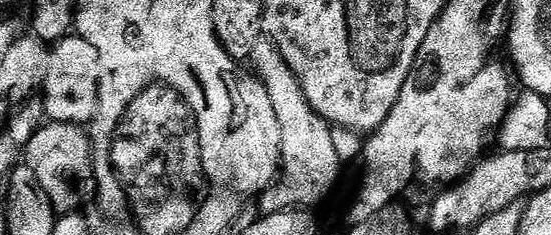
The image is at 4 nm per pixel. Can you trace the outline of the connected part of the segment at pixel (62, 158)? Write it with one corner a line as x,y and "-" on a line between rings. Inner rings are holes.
46,123
26,145
24,155
58,215
68,215
84,205
83,200
91,192
85,183
93,180
93,146
90,133
82,125

